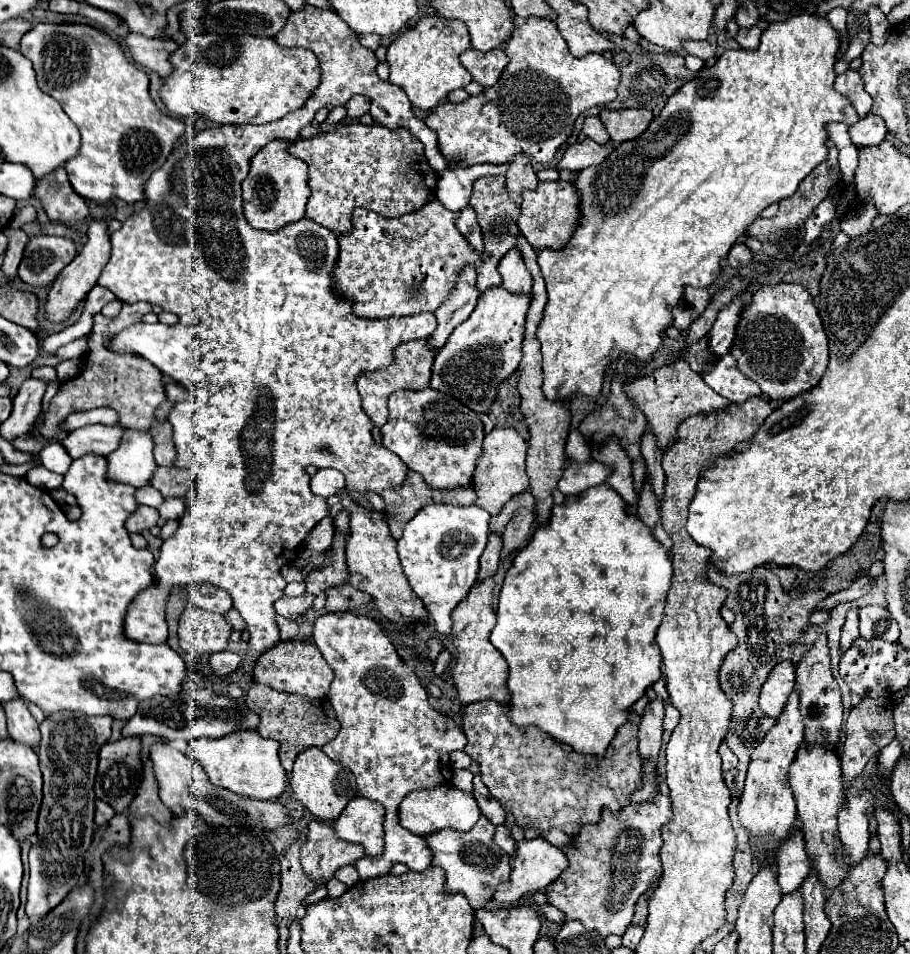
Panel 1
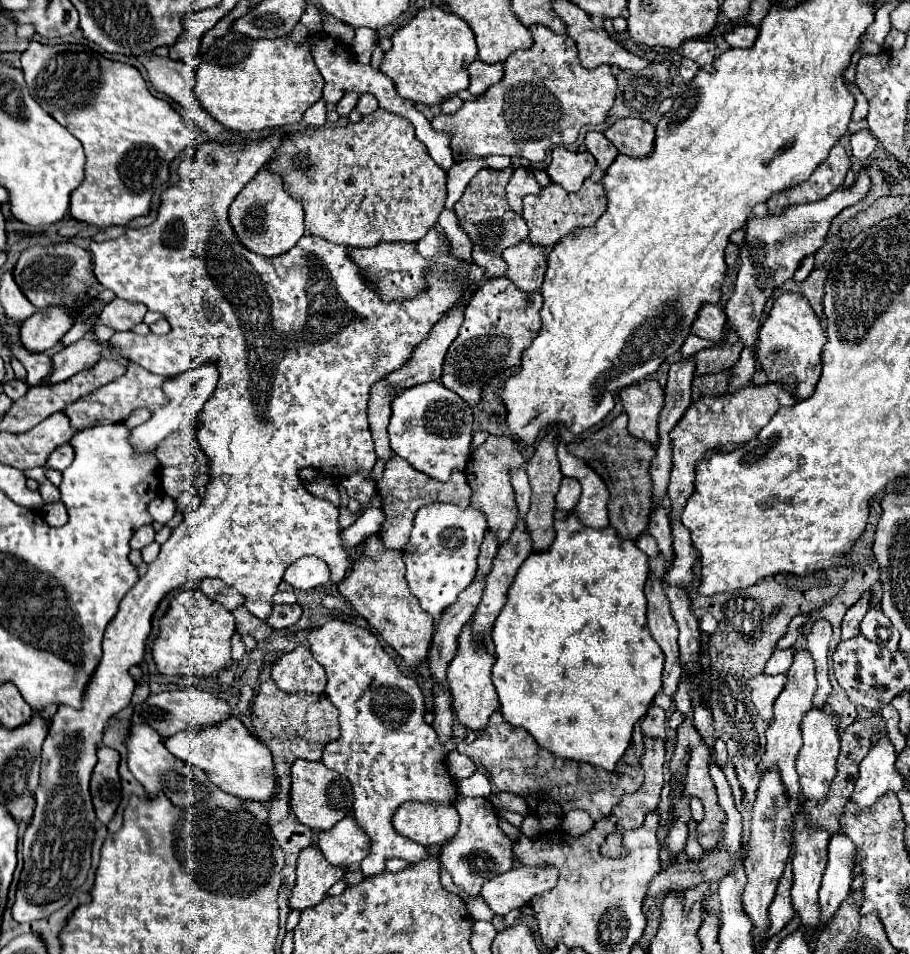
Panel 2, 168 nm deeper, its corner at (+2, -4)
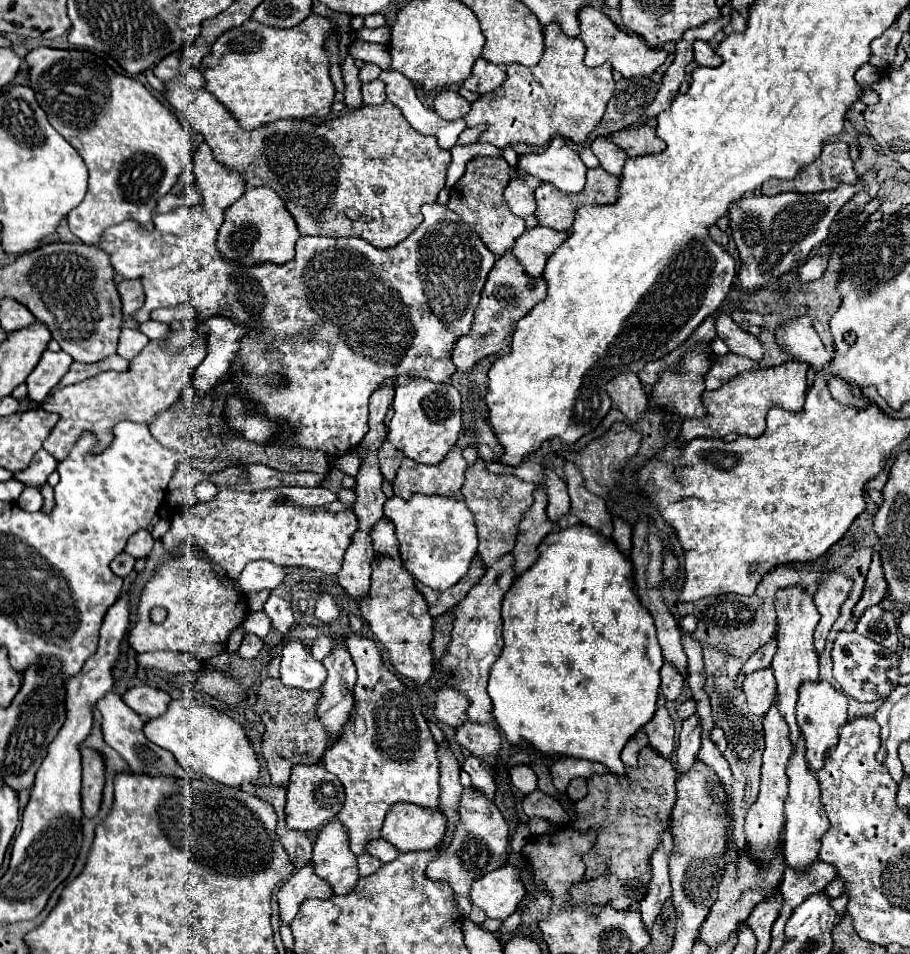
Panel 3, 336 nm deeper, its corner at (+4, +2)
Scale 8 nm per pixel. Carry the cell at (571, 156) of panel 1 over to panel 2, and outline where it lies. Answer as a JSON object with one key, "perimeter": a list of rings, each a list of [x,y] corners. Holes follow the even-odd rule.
{"perimeter":[[[555,147],[553,161],[545,173],[565,191],[577,191],[581,183],[591,175],[595,165],[595,157],[589,151],[567,151],[565,147]]]}

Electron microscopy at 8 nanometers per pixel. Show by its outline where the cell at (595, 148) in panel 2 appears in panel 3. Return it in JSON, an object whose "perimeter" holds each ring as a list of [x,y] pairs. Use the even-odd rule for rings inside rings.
{"perimeter":[[[599,137],[599,139],[595,139],[595,141],[591,143],[591,151],[593,151],[595,157],[601,161],[601,167],[603,167],[607,173],[621,177],[623,165],[625,165],[625,161],[627,161],[627,153],[625,153],[621,147],[617,147],[611,139]]]}

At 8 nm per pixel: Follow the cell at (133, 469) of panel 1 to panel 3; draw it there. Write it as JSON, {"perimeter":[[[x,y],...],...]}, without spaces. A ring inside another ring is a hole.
{"perimeter":[[[227,317],[205,319],[207,325],[207,357],[203,359],[203,371],[195,371],[193,389],[197,393],[209,393],[213,385],[229,371],[233,359],[239,353],[239,341],[245,337],[241,325],[229,321]]]}

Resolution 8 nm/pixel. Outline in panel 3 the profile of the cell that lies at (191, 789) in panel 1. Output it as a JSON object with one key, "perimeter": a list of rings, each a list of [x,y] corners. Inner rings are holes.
{"perimeter":[[[109,691],[103,699],[97,701],[97,709],[101,713],[101,729],[103,729],[103,739],[109,747],[113,747],[127,763],[129,769],[133,773],[147,773],[147,775],[167,775],[167,777],[187,777],[191,775],[187,769],[181,769],[181,765],[177,765],[175,757],[171,753],[167,753],[165,749],[157,747],[155,743],[151,743],[145,735],[143,735],[143,725],[145,721],[133,711],[129,709],[123,699],[115,693]]]}

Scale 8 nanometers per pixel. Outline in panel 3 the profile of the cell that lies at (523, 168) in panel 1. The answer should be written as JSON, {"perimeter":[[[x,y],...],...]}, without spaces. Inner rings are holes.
{"perimeter":[[[513,177],[505,189],[505,201],[513,215],[527,219],[535,213],[535,189],[541,185],[537,177]]]}

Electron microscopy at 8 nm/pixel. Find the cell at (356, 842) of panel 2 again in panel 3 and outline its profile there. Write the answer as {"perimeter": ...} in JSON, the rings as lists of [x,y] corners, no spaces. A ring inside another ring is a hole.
{"perimeter":[[[337,819],[329,821],[313,845],[313,871],[329,883],[335,895],[347,895],[355,889],[357,875],[357,857],[349,849],[345,829]]]}

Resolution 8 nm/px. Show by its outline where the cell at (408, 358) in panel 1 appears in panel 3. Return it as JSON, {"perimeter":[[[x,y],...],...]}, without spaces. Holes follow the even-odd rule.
{"perimeter":[[[385,441],[379,449],[379,463],[381,463],[381,473],[387,481],[393,481],[397,475],[397,469],[401,465],[401,459],[405,457],[399,449],[395,449],[389,441]]]}

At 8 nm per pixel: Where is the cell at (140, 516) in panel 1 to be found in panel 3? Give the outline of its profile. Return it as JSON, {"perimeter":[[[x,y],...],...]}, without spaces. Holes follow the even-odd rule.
{"perimeter":[[[141,529],[129,537],[125,553],[129,553],[135,559],[145,559],[151,553],[151,549],[153,549],[153,537],[149,531]]]}

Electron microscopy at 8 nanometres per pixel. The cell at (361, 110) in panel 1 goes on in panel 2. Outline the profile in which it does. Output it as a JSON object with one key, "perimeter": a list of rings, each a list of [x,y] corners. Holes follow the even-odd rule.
{"perimeter":[[[365,93],[365,95],[361,95],[361,97],[359,97],[359,101],[357,101],[355,109],[357,109],[361,115],[369,115],[369,113],[373,113],[373,111],[377,109],[377,101],[375,101],[375,97],[373,97],[373,95]]]}

